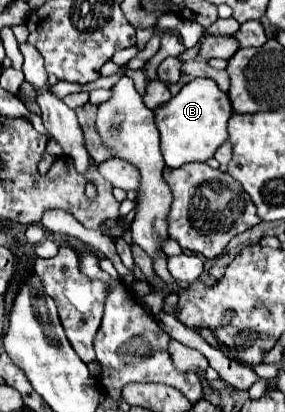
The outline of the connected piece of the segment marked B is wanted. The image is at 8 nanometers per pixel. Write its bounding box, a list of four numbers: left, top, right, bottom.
[155,78,231,168]

